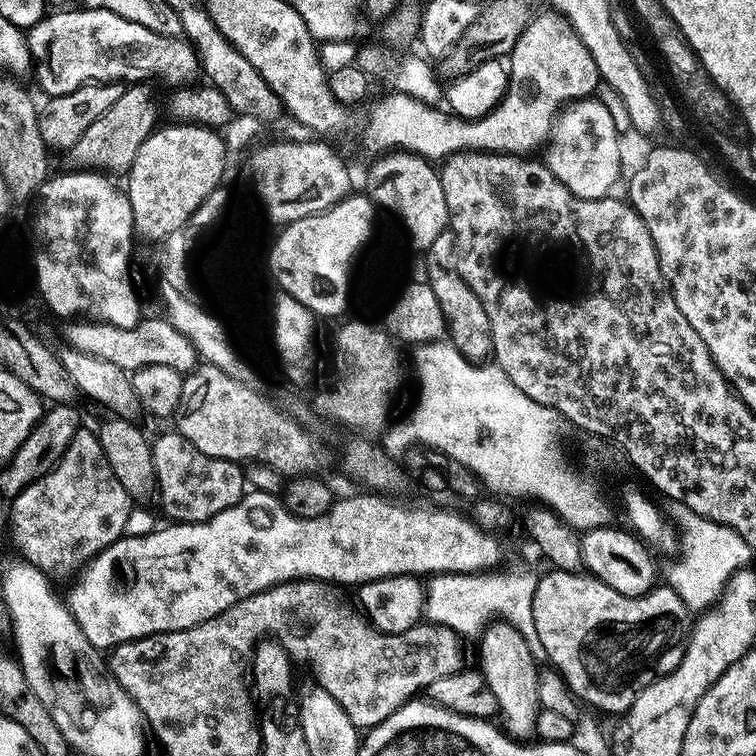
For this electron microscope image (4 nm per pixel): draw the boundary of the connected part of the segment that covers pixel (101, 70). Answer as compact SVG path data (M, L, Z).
M83 6L74 8L53 11L26 32L31 67L36 68L36 80L45 92L45 97L70 94L82 85L93 82L148 82L153 79L151 76L165 76L173 80L173 85L180 86L191 81L188 79L195 72L201 71L195 48L183 38L154 34L154 30L146 30L146 26L138 26L138 22L118 18L118 14L110 10Z

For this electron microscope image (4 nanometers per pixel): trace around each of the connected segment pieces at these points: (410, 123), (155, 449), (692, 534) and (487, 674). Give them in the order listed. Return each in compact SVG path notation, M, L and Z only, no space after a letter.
M547 11L529 19L522 30L510 55L508 88L494 110L477 120L462 120L439 107L393 91L381 100L371 101L372 109L364 120L364 133L360 136L365 150L378 152L376 154L399 150L412 152L429 162L444 162L456 152L484 152L520 158L526 154L523 152L542 147L562 109L575 101L589 99L595 93L592 91L602 84L600 71L583 42L566 20L555 11Z
M178 430L162 433L151 445L156 471L154 487L160 491L159 511L164 511L169 521L197 524L209 520L214 514L222 514L222 510L237 504L246 494L246 472L237 461L202 454L202 450Z
M687 510L681 511L680 522L685 532L684 564L680 564L668 572L667 583L682 598L689 613L700 614L711 609L724 595L724 590L733 576L747 569L754 556L747 542L734 530L709 520L703 520Z
M501 618L488 624L480 633L478 643L478 671L483 674L488 689L498 698L500 712L504 716L503 727L514 738L531 737L536 731L536 719L541 710L538 698L540 672L536 668L537 653L532 652L530 646L526 646L526 638L522 638L522 634L518 634L514 626Z

